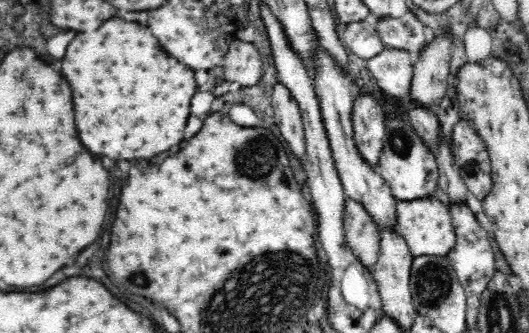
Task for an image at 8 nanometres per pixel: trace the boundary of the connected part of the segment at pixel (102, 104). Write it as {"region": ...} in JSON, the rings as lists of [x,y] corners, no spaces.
{"region":[[[119,17],[105,21],[97,31],[79,33],[67,47],[61,73],[73,89],[75,123],[83,145],[97,155],[111,159],[151,159],[183,141],[189,119],[189,101],[197,91],[193,71],[177,59],[161,53],[157,39],[149,29],[127,23]]]}

